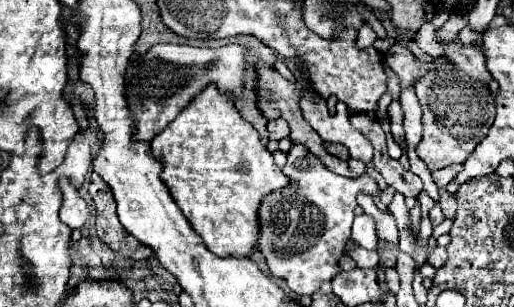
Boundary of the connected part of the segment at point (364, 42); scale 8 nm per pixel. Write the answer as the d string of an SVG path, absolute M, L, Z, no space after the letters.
M363 25L361 31L359 31L359 35L357 35L357 41L355 41L355 43L357 43L359 49L367 49L367 47L373 47L375 39L377 39L375 31L373 31L369 25Z

